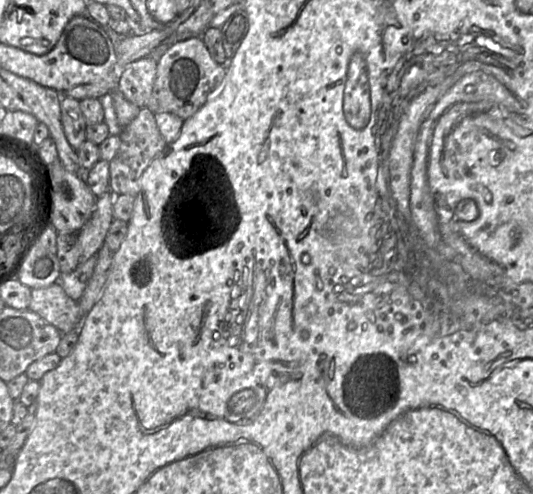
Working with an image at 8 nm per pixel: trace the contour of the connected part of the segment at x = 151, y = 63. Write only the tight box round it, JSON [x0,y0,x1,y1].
[118,56,157,108]

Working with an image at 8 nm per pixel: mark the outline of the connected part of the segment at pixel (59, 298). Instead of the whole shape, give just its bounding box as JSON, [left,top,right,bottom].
[28,283,82,334]

